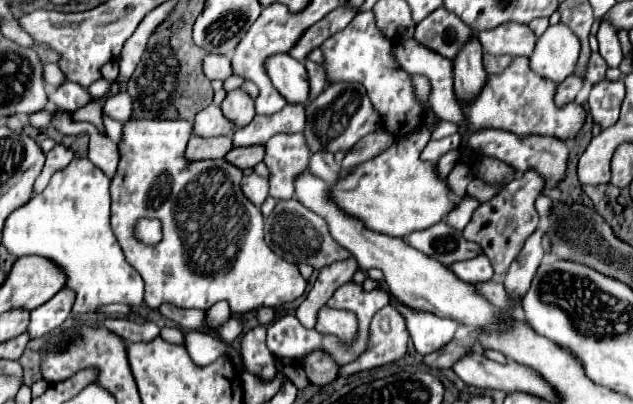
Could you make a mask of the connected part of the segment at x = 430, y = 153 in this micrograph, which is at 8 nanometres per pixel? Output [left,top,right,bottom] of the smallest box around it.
[420,134,461,166]

